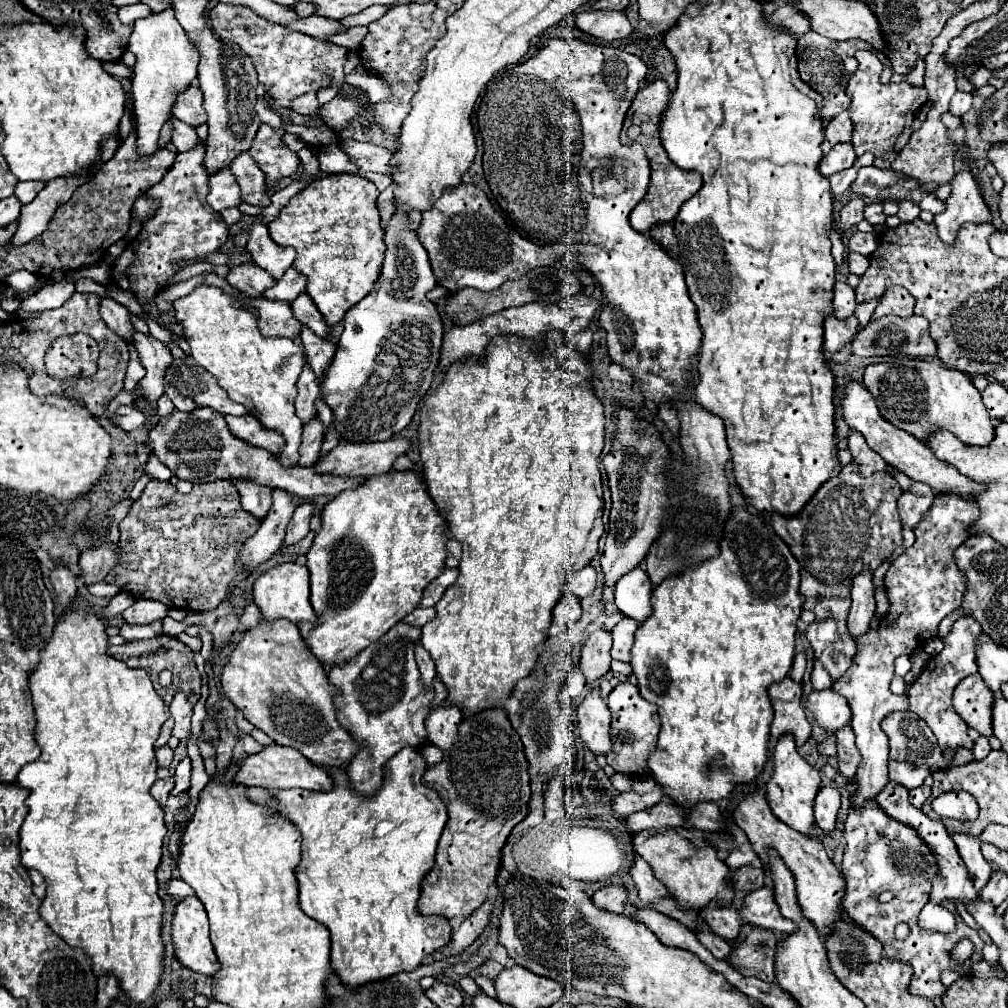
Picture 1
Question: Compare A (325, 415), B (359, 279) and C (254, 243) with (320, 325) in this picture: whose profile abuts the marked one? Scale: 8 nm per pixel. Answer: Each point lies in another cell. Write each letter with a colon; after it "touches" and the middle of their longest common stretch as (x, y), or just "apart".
A: apart
B: touches (318, 309)
C: apart

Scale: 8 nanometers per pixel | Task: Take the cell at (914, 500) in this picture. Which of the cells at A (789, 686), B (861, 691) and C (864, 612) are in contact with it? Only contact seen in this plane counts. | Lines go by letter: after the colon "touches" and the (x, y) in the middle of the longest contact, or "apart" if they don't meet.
A: apart
B: touches (926, 511)
C: apart

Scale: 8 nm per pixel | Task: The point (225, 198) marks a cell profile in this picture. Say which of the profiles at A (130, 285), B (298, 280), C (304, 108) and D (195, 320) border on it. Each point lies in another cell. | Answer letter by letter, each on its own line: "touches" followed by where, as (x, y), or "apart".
A: touches (207, 200)
B: apart
C: apart
D: apart

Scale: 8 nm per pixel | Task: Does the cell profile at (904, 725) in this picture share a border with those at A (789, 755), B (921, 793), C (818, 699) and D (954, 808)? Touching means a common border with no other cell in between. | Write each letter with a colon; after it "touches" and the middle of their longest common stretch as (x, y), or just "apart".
A: apart
B: apart
C: apart
D: apart

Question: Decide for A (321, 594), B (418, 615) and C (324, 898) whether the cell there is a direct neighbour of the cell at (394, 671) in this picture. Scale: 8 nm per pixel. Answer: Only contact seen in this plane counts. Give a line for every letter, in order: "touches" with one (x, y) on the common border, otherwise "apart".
A: touches (369, 644)
B: touches (412, 625)
C: touches (358, 793)

